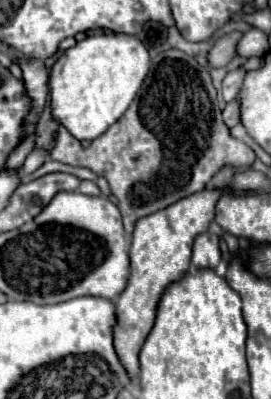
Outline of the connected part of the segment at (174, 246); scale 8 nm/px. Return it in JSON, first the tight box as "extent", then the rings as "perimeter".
{"extent":[114,191,222,381],"perimeter":[[[200,191],[186,199],[180,199],[178,203],[172,203],[170,207],[156,211],[148,217],[142,217],[136,223],[134,235],[132,235],[132,247],[130,247],[130,279],[118,301],[116,307],[116,325],[114,325],[114,349],[118,359],[122,359],[122,365],[126,367],[126,373],[130,375],[130,381],[136,379],[140,373],[138,365],[138,353],[154,325],[156,307],[164,293],[164,289],[182,279],[190,267],[190,255],[192,255],[192,243],[198,233],[204,233],[214,219],[214,205],[222,193],[216,191]]]}

